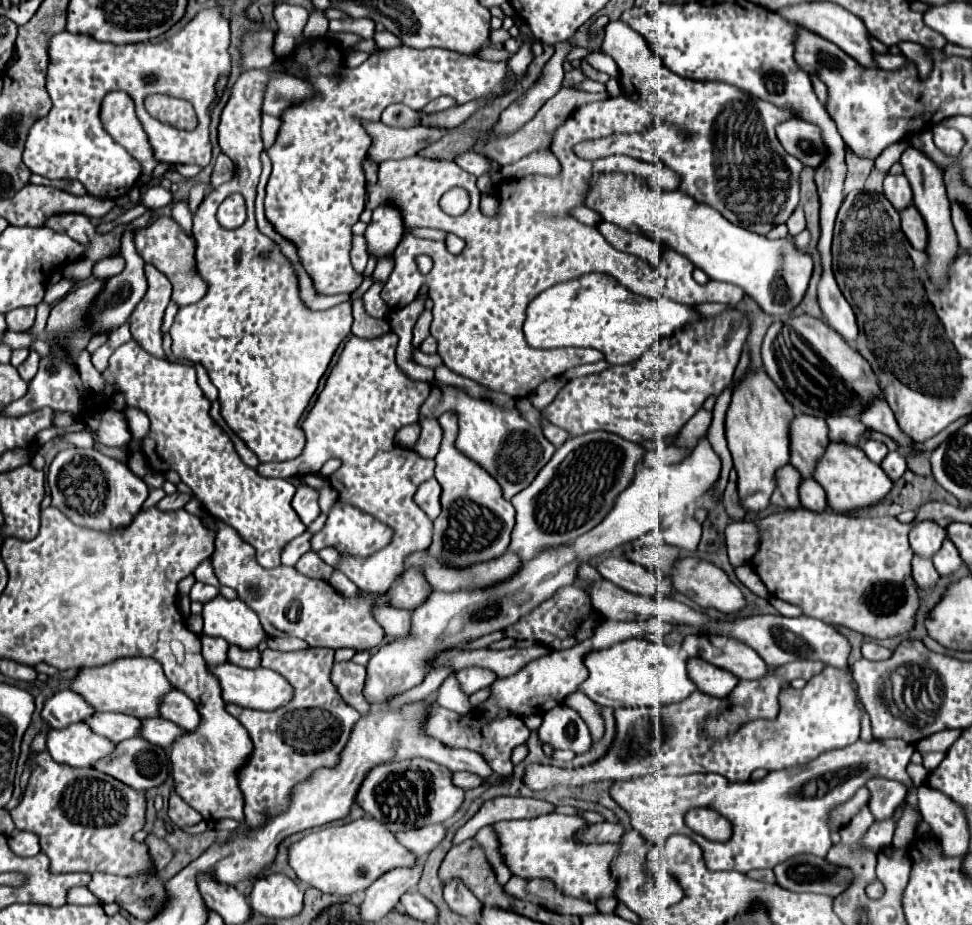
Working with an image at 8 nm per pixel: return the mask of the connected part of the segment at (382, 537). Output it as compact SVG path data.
M337 502L331 508L325 526L319 532L315 532L309 542L315 552L319 552L325 546L335 546L339 552L349 552L353 556L367 556L367 554L383 548L389 540L391 540L391 530L385 528L381 522L377 522L373 516L367 516L361 510L355 510L351 506Z

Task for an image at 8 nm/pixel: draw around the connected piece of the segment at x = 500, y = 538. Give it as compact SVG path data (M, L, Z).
M445 412L439 416L443 428L441 450L435 456L435 480L441 484L441 514L433 520L433 540L427 554L443 566L469 568L477 562L487 562L505 554L509 534L515 524L515 508L501 496L499 484L473 460L457 452L453 440L457 436L457 414Z

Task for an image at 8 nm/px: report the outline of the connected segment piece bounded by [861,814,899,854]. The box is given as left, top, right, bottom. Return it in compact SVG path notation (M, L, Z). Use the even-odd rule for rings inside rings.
M891 816L885 822L873 822L867 834L861 838L861 846L878 854L884 847L891 845L899 816Z

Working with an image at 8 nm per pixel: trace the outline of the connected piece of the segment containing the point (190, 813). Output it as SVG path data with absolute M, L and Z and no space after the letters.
M171 792L171 798L168 801L168 816L171 822L180 828L195 826L201 822L201 814L189 808L175 792Z

